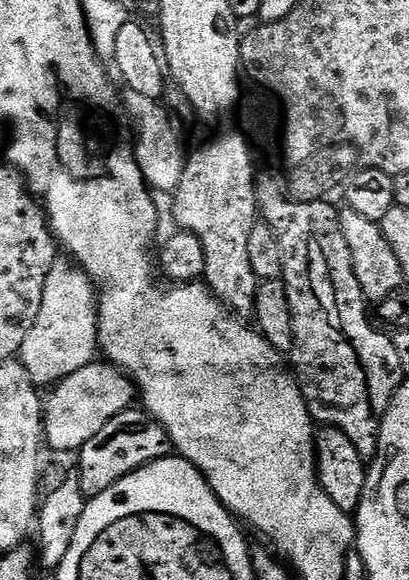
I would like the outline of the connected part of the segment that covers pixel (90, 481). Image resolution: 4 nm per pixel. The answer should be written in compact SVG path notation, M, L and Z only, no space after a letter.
M123 410L117 416L113 416L105 424L105 428L101 428L101 432L97 432L97 436L93 436L93 440L89 440L83 445L83 449L78 451L77 477L81 484L81 492L89 500L96 498L98 494L105 492L105 488L113 488L117 480L129 476L142 466L148 466L150 462L168 457L172 450L171 438L165 432L165 428L146 410Z

